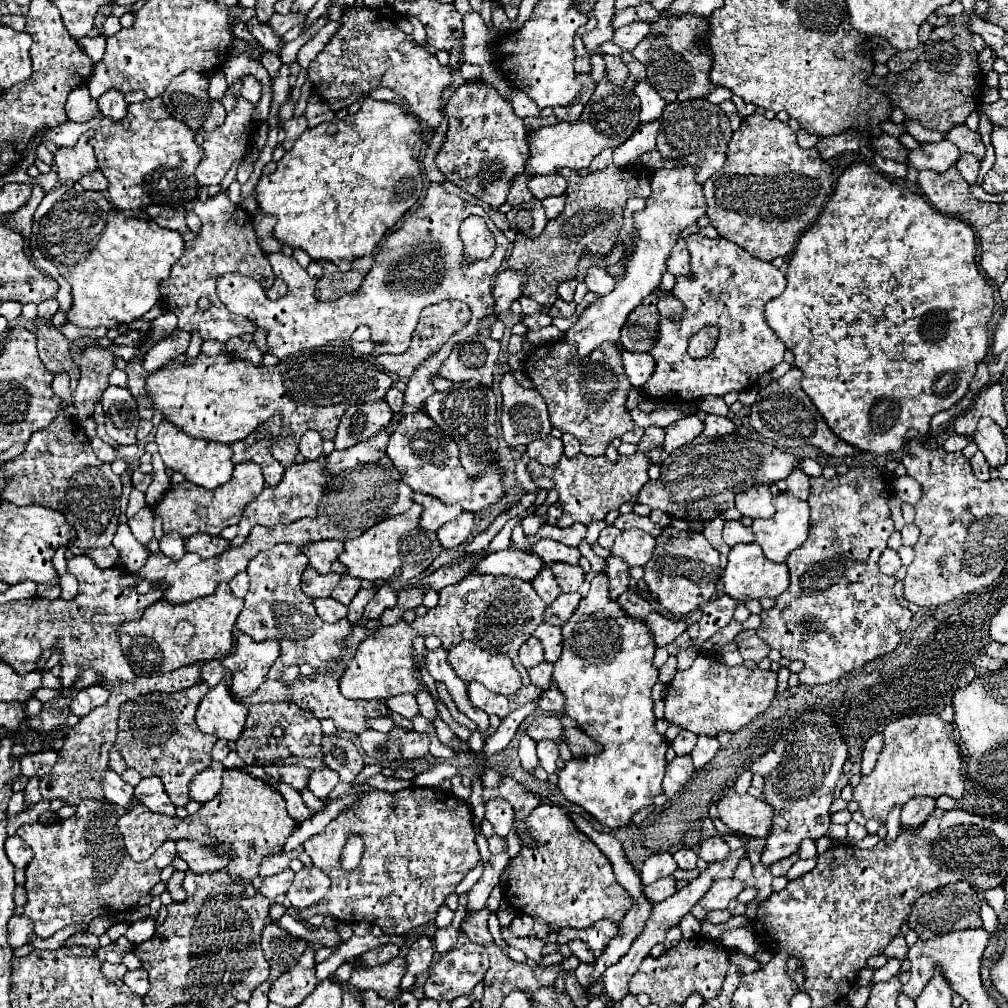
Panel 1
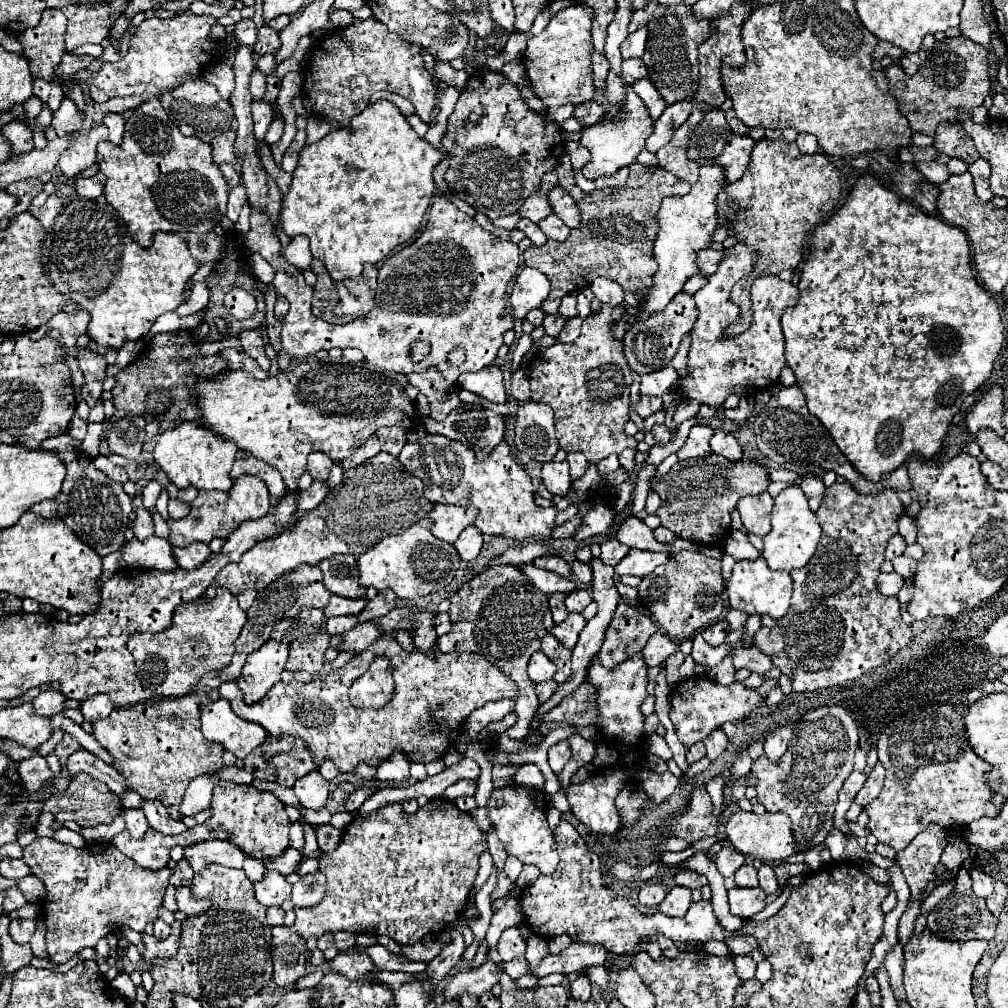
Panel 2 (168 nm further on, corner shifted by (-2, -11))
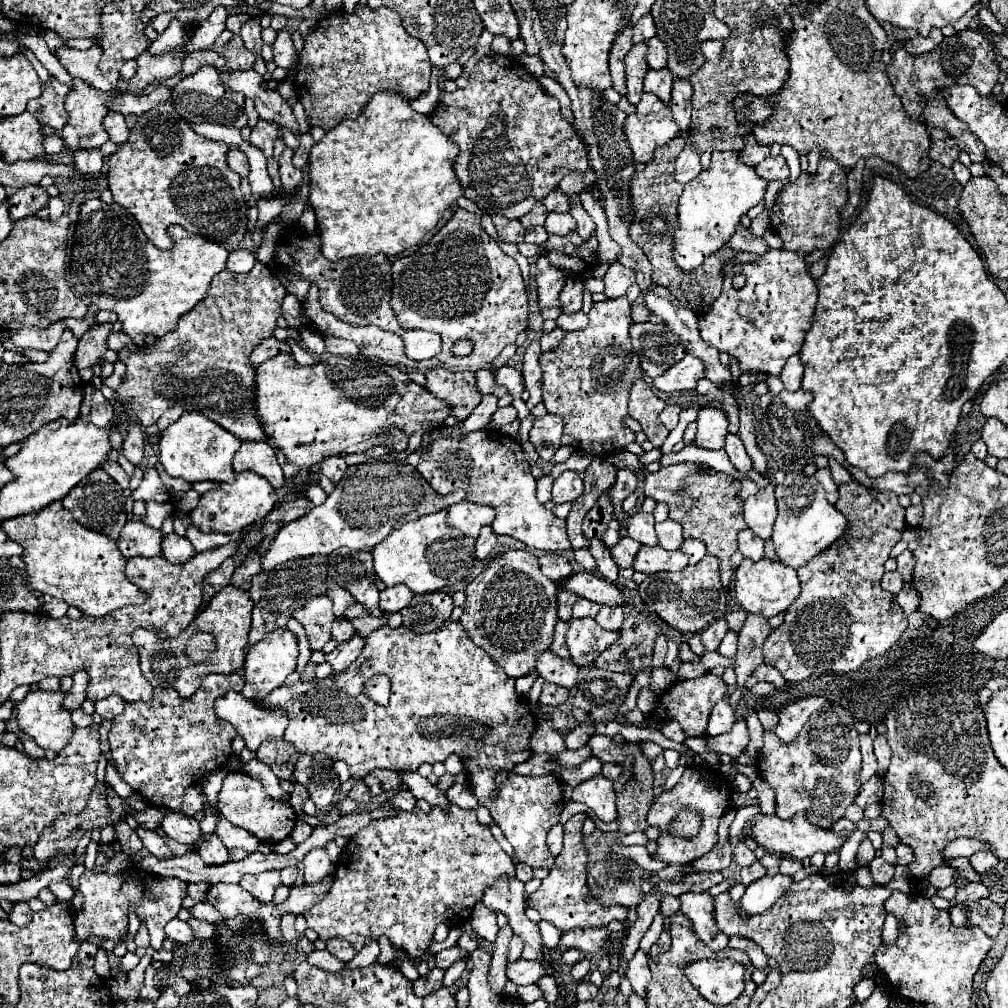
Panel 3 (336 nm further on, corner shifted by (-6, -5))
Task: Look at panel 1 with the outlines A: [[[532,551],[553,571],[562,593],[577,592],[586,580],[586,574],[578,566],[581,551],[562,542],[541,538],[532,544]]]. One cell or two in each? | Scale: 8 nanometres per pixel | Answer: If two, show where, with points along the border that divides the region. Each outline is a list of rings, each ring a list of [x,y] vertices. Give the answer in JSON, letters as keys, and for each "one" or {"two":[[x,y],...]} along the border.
{"A":{"two":[[547,564],[563,562],[577,565]]}}

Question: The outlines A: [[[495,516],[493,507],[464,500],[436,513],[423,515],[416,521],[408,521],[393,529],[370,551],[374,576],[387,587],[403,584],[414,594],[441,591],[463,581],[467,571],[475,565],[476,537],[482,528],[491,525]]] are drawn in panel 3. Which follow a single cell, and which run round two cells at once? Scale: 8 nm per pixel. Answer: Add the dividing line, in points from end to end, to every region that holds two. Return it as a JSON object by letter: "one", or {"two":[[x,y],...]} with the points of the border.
{"A":{"two":[[447,508],[446,524],[467,536],[475,538]]}}

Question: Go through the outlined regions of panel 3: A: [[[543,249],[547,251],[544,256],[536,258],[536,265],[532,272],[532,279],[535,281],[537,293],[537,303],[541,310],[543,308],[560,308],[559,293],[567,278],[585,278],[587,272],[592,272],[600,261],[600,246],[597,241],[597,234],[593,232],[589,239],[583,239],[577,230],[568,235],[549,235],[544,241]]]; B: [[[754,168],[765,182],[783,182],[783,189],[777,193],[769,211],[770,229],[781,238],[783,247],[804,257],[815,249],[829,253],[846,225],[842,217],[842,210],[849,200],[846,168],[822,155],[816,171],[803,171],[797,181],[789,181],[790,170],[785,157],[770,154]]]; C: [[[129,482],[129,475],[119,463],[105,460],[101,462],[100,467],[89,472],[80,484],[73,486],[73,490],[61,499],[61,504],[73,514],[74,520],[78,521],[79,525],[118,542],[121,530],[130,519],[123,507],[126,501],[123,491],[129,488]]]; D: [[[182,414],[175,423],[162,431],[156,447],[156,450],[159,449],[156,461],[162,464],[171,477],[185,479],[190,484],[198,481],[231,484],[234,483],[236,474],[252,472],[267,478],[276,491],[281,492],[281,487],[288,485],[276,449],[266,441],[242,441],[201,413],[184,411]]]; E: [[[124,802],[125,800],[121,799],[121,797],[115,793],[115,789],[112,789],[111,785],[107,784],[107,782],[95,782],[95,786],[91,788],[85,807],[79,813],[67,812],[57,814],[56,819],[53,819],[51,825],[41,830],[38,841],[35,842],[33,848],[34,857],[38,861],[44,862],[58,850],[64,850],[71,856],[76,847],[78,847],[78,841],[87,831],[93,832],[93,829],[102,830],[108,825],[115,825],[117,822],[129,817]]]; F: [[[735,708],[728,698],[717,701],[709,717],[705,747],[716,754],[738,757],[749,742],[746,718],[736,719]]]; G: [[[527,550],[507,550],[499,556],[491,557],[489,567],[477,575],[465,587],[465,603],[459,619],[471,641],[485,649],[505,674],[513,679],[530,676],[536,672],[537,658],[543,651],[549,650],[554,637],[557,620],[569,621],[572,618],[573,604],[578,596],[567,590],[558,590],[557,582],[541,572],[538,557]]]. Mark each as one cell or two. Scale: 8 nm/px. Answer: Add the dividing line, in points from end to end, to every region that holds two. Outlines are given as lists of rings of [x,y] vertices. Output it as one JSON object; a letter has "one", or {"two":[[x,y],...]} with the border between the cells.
{"A":{"two":[[543,256],[555,267],[566,278]]},"B":"one","C":{"two":[[100,467],[112,478],[124,489]]},"D":{"two":[[242,441],[231,459],[232,468],[236,473]]},"E":"one","F":{"two":[[736,719],[731,729],[727,732],[714,736],[707,734]]},"G":{"two":[[558,590],[556,613],[559,619]]}}

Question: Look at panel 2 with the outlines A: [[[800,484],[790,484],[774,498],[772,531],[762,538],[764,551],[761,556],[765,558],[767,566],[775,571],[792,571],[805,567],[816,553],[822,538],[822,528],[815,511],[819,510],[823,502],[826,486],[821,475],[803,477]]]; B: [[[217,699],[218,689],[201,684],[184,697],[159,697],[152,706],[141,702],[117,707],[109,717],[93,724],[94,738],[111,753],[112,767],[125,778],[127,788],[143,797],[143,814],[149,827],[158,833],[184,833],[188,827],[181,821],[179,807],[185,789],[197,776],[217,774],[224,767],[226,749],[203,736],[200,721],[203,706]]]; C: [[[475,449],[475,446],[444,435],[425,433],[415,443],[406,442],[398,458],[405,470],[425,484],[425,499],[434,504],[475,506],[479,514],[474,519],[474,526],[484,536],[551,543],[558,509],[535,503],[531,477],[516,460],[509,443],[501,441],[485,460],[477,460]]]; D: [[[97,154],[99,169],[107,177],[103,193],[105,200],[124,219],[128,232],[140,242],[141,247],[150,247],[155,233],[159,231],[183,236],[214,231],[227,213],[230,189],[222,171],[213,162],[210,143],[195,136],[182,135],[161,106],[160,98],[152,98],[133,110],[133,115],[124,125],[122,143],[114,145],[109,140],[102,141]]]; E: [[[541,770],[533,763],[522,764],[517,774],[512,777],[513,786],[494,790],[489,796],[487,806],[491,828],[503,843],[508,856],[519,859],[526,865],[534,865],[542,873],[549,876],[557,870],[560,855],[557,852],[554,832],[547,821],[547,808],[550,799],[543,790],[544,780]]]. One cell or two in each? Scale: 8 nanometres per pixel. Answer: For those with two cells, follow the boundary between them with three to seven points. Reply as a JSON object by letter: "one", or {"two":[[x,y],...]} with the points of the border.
{"A":{"two":[[800,486],[806,496],[808,506],[814,512]]},"B":{"two":[[145,800],[158,800],[172,816],[179,818]]},"C":"one","D":"one","E":{"two":[[513,785],[518,784],[527,788],[542,790]]}}

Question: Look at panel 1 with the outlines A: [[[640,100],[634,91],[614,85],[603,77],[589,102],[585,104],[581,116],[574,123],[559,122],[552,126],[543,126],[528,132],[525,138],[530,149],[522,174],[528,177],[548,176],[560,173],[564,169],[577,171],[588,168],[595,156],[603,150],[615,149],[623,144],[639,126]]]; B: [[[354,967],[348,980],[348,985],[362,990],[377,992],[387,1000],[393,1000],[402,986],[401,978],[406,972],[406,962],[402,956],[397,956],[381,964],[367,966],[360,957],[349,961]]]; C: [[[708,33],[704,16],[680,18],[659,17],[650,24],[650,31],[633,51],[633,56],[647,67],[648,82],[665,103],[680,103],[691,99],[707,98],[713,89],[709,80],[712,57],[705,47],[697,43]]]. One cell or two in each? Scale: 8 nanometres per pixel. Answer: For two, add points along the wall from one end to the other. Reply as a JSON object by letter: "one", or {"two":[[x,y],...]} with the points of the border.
{"A":"one","B":"one","C":"one"}

